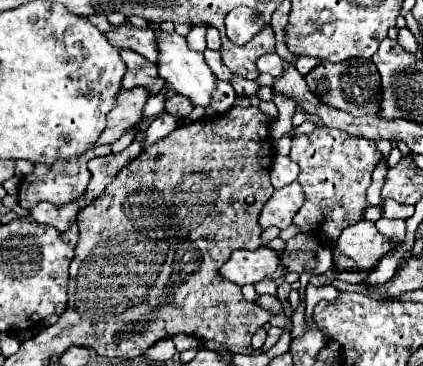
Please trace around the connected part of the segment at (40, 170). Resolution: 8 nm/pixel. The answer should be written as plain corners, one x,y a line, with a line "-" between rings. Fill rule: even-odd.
101,145
94,149
89,149
89,153
83,153
83,157
77,157
79,161
79,173
77,175
67,175
67,159
59,159
55,165
35,165
33,173
23,177
21,179
21,185
19,185
19,205
25,207
25,209
31,209
33,205
37,205
39,201
49,201
53,205
65,205
65,203
71,203
75,201
77,197
81,197
87,189
87,183
91,179
91,173
87,169
87,163
93,159
93,157
105,156
111,153
110,145

